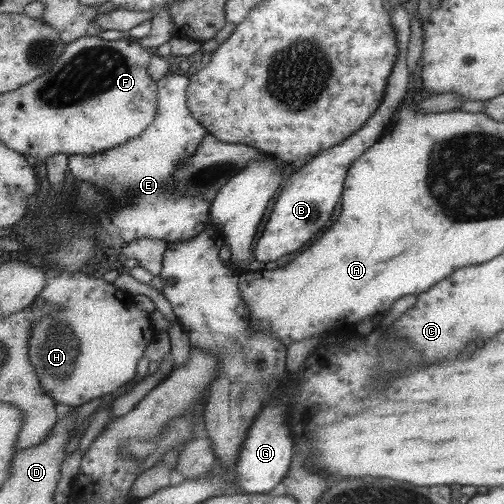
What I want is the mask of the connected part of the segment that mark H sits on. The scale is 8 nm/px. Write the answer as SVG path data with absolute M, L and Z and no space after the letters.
M61 269L47 270L46 273L48 285L33 306L49 307L50 312L35 328L35 338L31 338L31 356L39 376L43 378L43 388L51 398L69 407L81 407L90 400L117 392L127 382L131 382L131 378L142 375L143 372L139 372L139 366L135 364L139 358L143 358L143 354L147 354L147 344L155 342L157 332L151 326L147 310L143 310L143 306L135 306L132 296L101 278L89 278L89 275L79 271L67 272Z

